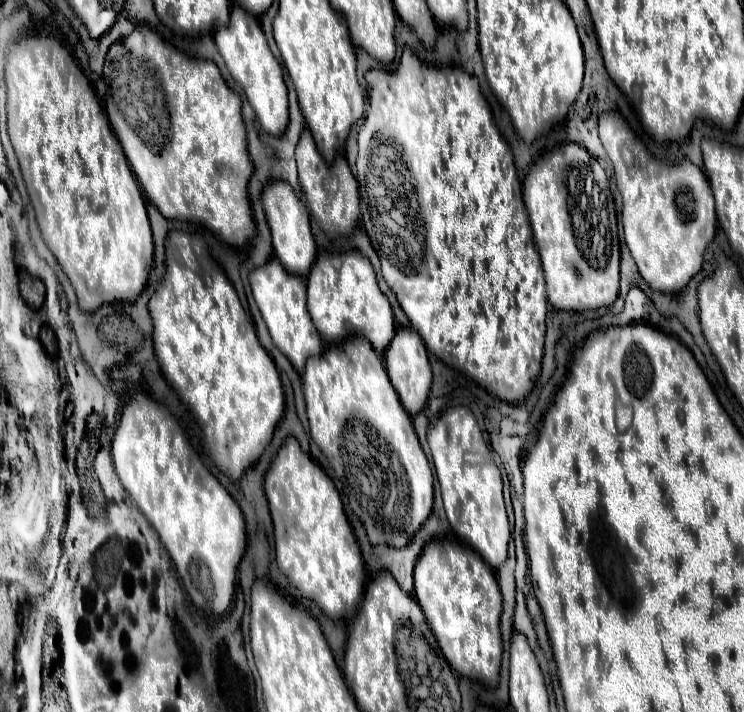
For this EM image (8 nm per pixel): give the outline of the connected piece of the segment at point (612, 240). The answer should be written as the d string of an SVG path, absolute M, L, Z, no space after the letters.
M569 142L565 144L563 154L539 158L533 164L523 182L523 198L533 228L533 242L543 262L549 302L559 310L571 312L599 310L611 306L619 294L619 238L613 194L599 162L589 156L585 148Z

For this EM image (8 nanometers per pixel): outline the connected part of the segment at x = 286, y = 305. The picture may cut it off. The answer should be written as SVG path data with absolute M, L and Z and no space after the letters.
M271 258L267 264L257 266L249 272L249 284L253 298L259 306L259 312L269 328L269 334L275 346L289 358L295 370L301 374L307 358L321 352L321 338L315 330L311 316L307 312L307 286L305 278L299 274L289 274L277 258Z

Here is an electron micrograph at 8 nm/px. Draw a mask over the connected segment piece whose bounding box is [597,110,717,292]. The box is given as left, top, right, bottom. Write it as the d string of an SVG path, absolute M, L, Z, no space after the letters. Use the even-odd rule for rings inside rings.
M617 110L599 114L597 128L601 144L615 166L615 180L623 198L623 230L629 252L651 288L659 292L679 292L701 270L703 252L715 238L717 220L711 186L707 186L701 168L687 158L669 164L651 156ZM623 150L629 150L631 168L623 164Z

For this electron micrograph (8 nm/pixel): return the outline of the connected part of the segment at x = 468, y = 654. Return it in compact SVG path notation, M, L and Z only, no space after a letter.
M431 540L415 566L415 598L443 650L461 676L497 686L501 668L501 592L495 572L475 550L449 540Z

